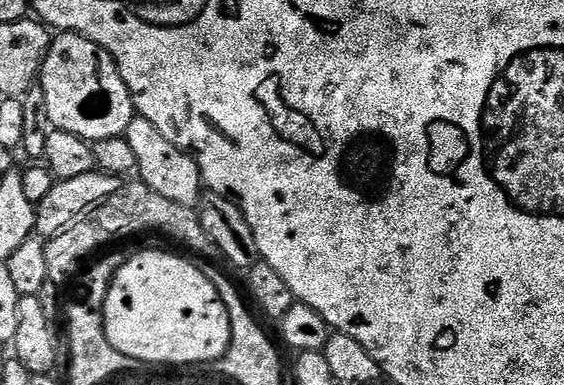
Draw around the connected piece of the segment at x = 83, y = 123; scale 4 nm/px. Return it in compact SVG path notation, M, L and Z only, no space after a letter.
M63 32L52 41L43 61L43 71L39 74L38 85L43 87L52 127L69 132L88 144L124 137L129 124L137 117L135 102L131 98L125 80L121 80L121 72L113 60L113 56L102 50L93 40L80 34Z

